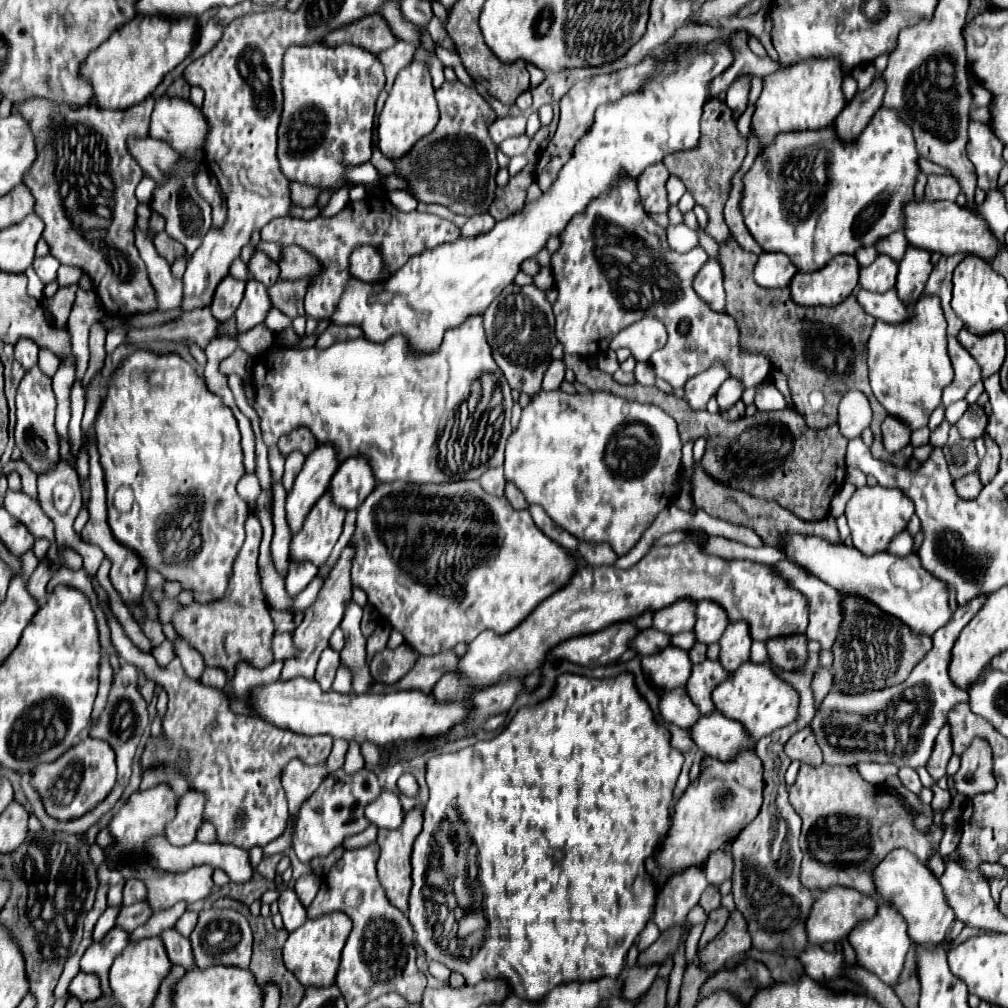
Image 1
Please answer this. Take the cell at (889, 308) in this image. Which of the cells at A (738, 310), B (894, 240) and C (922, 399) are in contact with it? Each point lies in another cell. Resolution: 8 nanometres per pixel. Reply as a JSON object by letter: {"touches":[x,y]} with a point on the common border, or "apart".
{"A":{"touches":[864,309]},"B":"apart","C":{"touches":[896,322]}}

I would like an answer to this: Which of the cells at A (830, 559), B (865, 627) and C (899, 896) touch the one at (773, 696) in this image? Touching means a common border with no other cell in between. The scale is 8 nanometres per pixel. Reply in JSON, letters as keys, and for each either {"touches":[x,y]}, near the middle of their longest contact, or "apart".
{"A":"apart","B":"apart","C":"apart"}

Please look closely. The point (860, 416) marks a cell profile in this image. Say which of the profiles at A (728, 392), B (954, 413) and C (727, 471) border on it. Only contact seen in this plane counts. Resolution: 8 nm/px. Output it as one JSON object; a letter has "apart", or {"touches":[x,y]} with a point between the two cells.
{"A":"apart","B":"apart","C":{"touches":[843,435]}}

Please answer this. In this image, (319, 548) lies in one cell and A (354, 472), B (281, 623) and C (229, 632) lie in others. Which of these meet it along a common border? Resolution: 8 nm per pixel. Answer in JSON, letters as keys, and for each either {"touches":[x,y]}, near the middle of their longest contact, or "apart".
{"A":{"touches":[334,503]},"B":"apart","C":"apart"}

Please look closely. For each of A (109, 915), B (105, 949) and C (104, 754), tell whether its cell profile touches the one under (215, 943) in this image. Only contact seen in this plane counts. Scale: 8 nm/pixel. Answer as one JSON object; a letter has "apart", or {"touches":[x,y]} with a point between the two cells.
{"A":"apart","B":"apart","C":"apart"}

